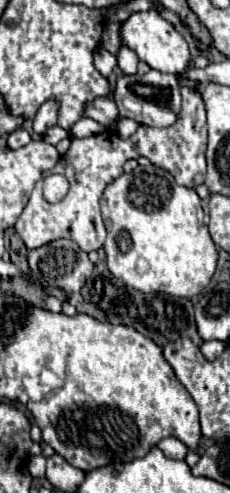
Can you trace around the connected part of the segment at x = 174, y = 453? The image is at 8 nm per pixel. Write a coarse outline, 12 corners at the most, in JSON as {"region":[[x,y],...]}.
{"region":[[174,437],[158,443],[168,459],[182,459],[188,453],[186,445]]}

